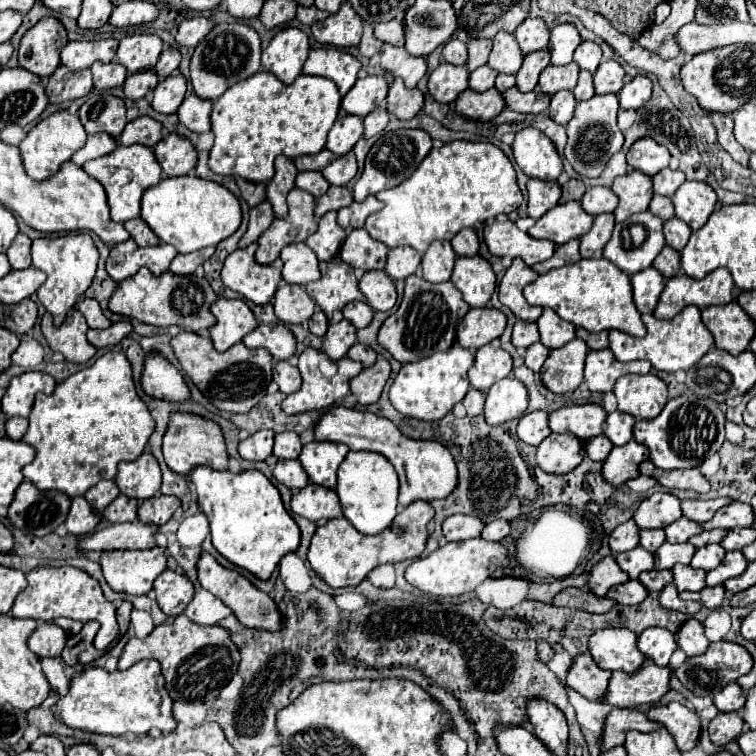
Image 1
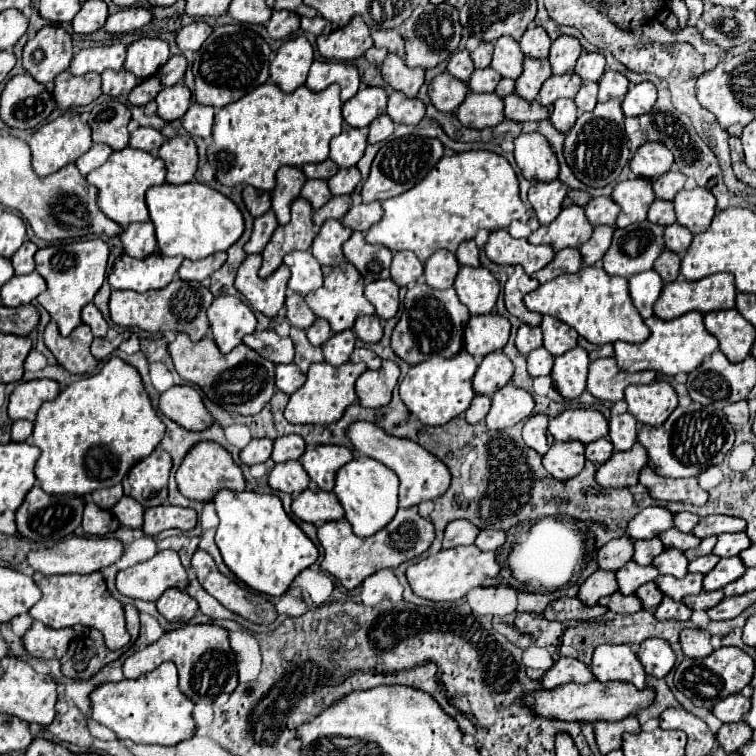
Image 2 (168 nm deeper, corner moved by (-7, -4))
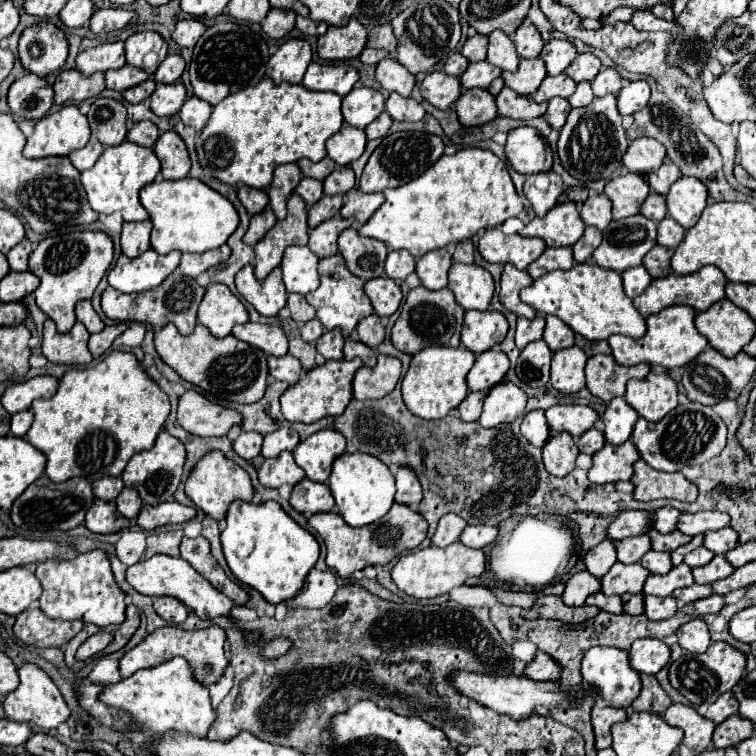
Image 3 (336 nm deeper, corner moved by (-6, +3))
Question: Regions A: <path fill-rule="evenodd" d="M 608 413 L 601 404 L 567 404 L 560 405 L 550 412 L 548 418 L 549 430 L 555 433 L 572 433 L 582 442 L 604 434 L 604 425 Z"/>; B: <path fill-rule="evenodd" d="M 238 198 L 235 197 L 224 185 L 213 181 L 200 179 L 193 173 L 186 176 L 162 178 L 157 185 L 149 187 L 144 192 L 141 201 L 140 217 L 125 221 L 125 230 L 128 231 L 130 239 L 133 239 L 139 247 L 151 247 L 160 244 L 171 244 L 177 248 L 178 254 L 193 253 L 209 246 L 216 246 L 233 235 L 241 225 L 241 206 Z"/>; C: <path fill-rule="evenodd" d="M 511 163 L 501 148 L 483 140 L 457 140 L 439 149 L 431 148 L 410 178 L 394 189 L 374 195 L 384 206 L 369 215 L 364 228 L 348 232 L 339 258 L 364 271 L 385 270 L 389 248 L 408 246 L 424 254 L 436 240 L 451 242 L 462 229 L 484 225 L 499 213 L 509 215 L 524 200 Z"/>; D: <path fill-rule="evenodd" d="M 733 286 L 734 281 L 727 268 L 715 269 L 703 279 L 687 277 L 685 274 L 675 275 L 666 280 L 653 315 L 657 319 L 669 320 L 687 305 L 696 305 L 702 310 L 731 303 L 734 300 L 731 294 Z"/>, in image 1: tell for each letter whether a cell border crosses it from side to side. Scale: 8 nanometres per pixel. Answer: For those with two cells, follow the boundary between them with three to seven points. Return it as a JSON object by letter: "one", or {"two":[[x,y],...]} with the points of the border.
{"A":"one","B":{"two":[[140,216],[150,229],[160,241]]},"C":{"two":[[364,228],[367,233],[376,240],[383,242],[388,248]]},"D":"one"}

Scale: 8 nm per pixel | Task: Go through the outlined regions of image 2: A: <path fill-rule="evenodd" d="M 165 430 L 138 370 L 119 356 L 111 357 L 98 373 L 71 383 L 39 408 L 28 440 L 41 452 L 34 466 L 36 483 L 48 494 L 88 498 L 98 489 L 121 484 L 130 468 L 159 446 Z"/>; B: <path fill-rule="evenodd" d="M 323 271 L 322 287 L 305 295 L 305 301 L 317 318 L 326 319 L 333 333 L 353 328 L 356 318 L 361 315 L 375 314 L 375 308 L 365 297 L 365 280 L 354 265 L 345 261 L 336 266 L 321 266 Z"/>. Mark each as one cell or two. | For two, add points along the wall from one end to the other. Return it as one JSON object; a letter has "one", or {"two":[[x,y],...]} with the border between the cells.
{"A":"one","B":"one"}

